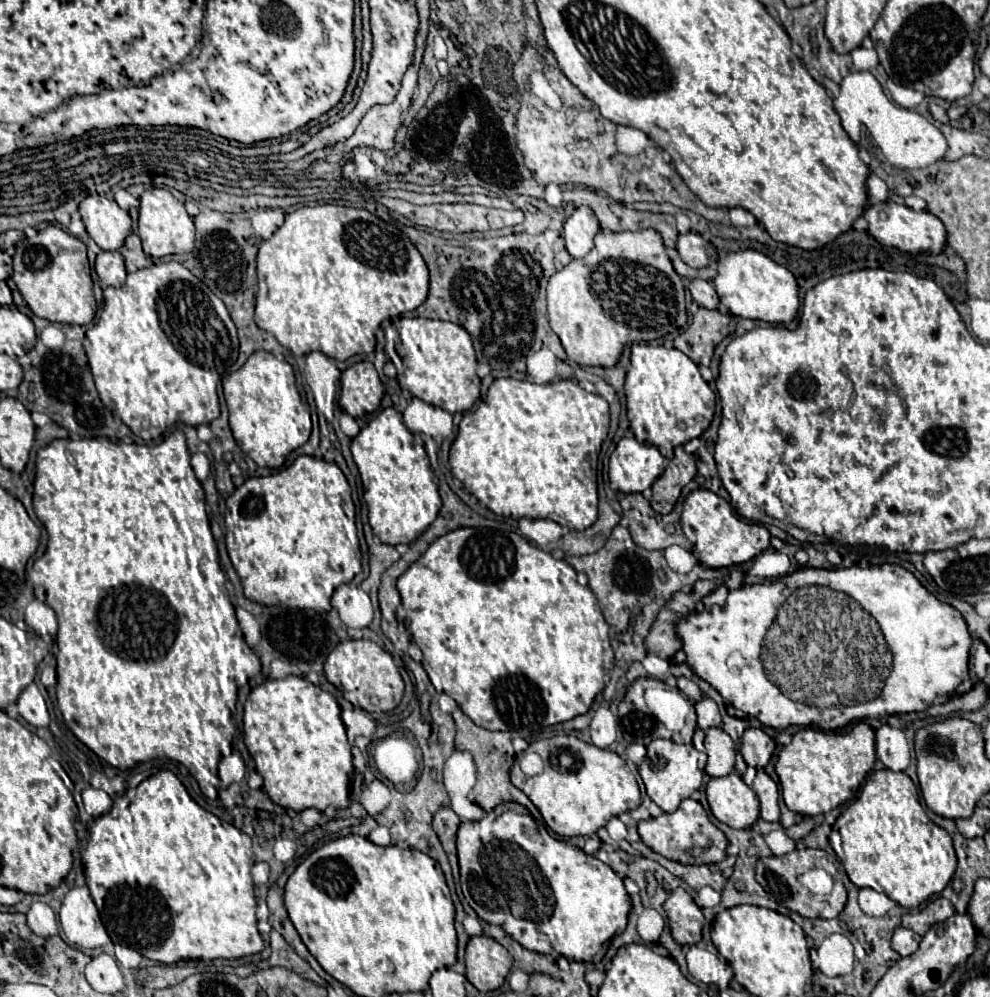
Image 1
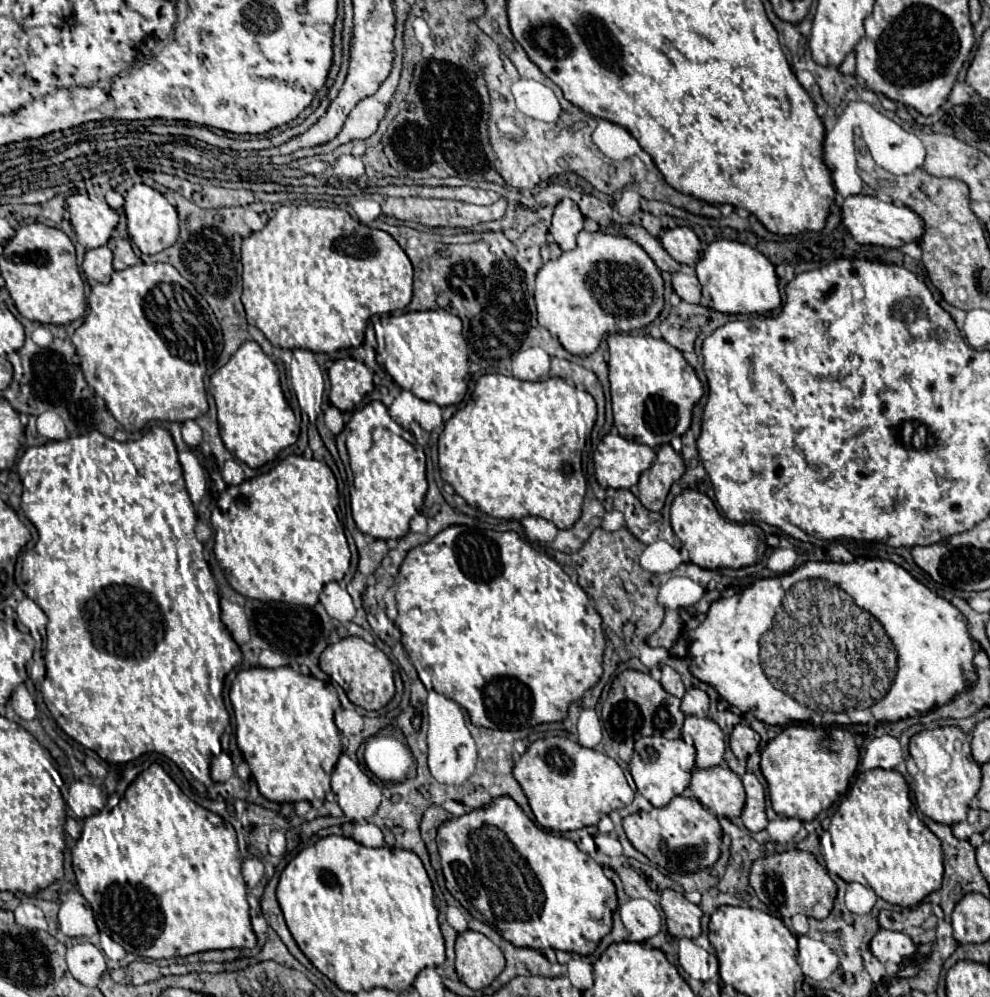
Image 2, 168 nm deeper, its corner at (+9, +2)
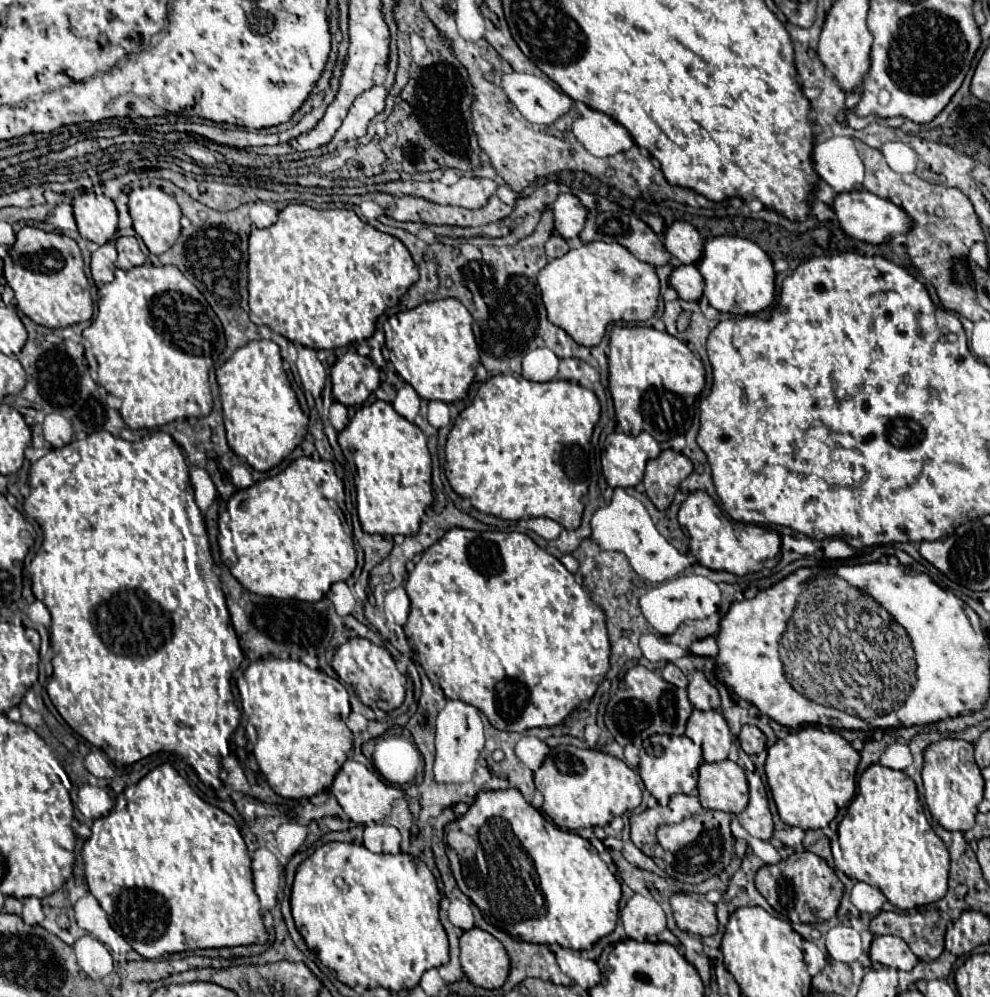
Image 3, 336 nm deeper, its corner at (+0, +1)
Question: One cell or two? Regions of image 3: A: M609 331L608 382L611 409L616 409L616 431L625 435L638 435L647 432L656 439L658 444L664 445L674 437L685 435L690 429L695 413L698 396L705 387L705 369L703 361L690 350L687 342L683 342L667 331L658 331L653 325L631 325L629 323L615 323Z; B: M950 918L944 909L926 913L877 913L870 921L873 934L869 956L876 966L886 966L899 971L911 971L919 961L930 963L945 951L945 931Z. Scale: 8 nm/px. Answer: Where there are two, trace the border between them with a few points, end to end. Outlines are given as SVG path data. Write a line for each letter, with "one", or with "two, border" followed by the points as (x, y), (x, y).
A: one
B: two, border (873, 936), (883, 934), (899, 936), (919, 960)

